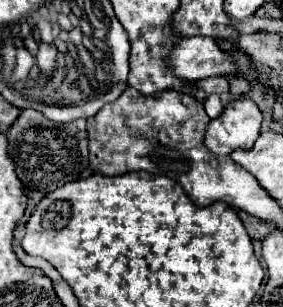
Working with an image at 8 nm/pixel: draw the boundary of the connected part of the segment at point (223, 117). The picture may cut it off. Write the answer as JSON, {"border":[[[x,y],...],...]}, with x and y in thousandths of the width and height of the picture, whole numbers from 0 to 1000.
{"border":[[[880,313],[809,332],[724,417],[724,476],[760,508],[802,508],[830,482],[887,482],[915,443],[922,358]]]}

